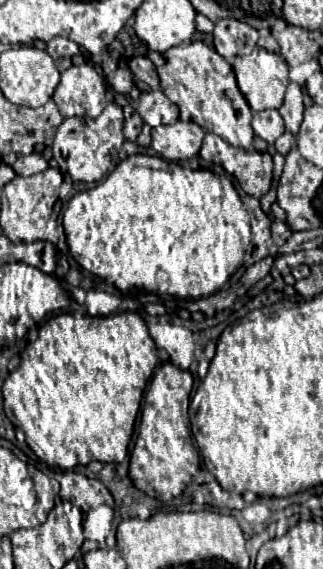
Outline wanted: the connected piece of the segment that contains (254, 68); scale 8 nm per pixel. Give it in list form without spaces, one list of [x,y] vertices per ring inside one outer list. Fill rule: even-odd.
[[[253,48],[251,54],[247,56],[237,56],[237,60],[233,60],[233,70],[237,76],[237,84],[241,94],[245,96],[249,108],[253,112],[261,112],[267,108],[279,108],[283,104],[285,98],[285,90],[289,84],[289,64],[275,52],[267,52],[263,48]]]

